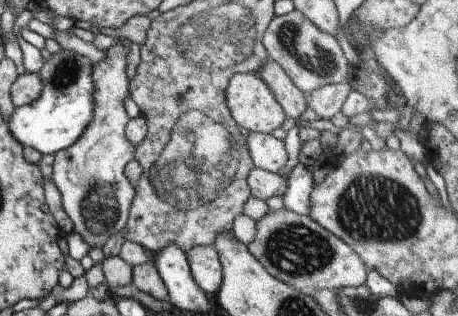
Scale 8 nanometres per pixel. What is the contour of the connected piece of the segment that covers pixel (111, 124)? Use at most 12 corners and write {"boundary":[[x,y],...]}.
{"boundary":[[121,39],[91,66],[93,113],[51,180],[89,248],[125,227],[135,187]]}

